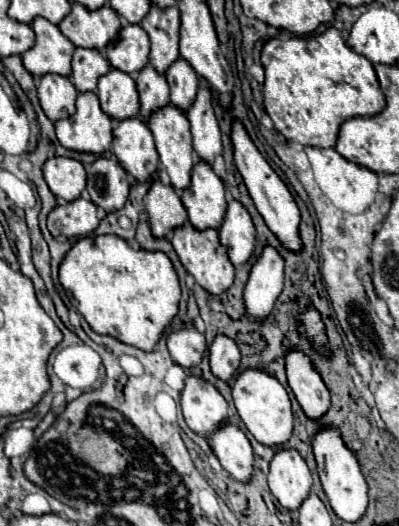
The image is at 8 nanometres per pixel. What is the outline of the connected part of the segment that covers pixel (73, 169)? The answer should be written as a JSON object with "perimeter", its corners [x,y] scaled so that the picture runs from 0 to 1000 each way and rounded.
{"perimeter":[[[125,300],[110,312],[110,342],[135,373],[180,384],[206,373],[216,357],[216,327],[195,304],[180,300]]]}

